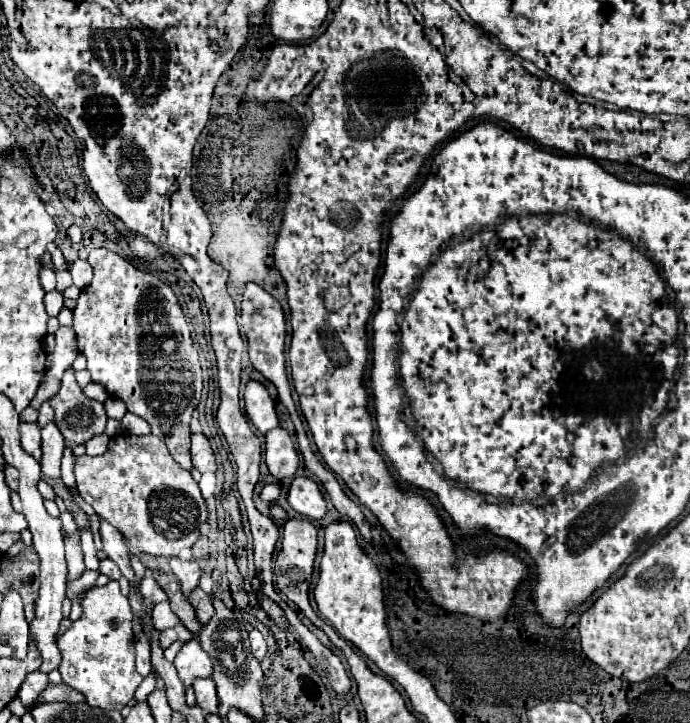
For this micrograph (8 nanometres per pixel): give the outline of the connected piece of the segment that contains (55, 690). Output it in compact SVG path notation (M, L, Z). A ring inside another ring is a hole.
M49 684L47 690L45 690L41 696L43 696L43 698L41 698L39 702L73 702L73 704L85 702L85 696L83 696L83 694L79 694L79 692L73 690L73 688L67 688L65 684L59 684L59 686Z

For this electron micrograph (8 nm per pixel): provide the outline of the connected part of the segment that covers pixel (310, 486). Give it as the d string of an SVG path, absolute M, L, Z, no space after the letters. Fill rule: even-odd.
M305 476L293 478L289 492L287 492L287 502L295 512L313 520L323 518L327 510L325 500L319 492L319 486L311 478L305 478Z

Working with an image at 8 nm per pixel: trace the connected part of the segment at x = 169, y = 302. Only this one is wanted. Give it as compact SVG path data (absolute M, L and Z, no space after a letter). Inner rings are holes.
M95 248L87 256L93 266L93 282L81 290L77 298L77 306L73 310L73 330L77 334L79 352L87 358L87 370L91 380L101 384L109 396L121 398L127 404L127 410L141 416L149 422L151 432L161 438L177 464L191 470L189 456L189 420L191 412L197 408L203 388L199 354L193 346L191 332L185 322L185 314L177 302L171 286L149 272L137 270L125 258L105 248Z

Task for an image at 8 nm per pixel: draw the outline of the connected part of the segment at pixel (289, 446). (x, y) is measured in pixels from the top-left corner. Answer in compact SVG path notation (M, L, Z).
M273 428L265 434L265 462L277 480L295 476L299 458L287 430Z

